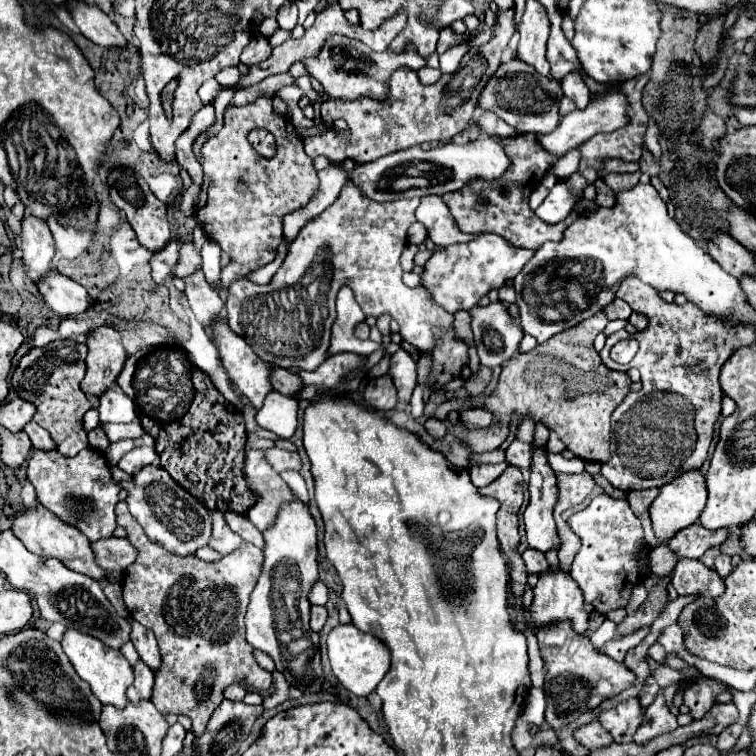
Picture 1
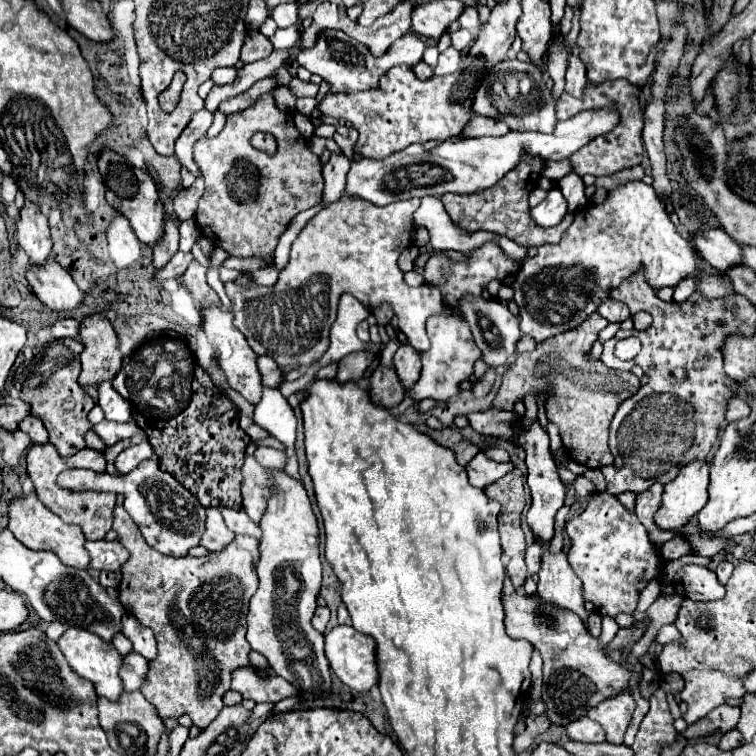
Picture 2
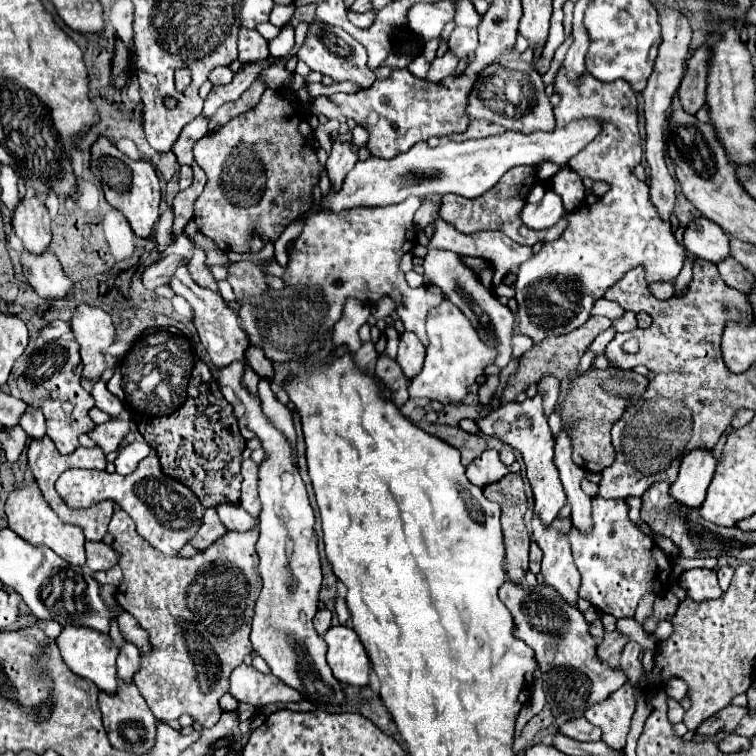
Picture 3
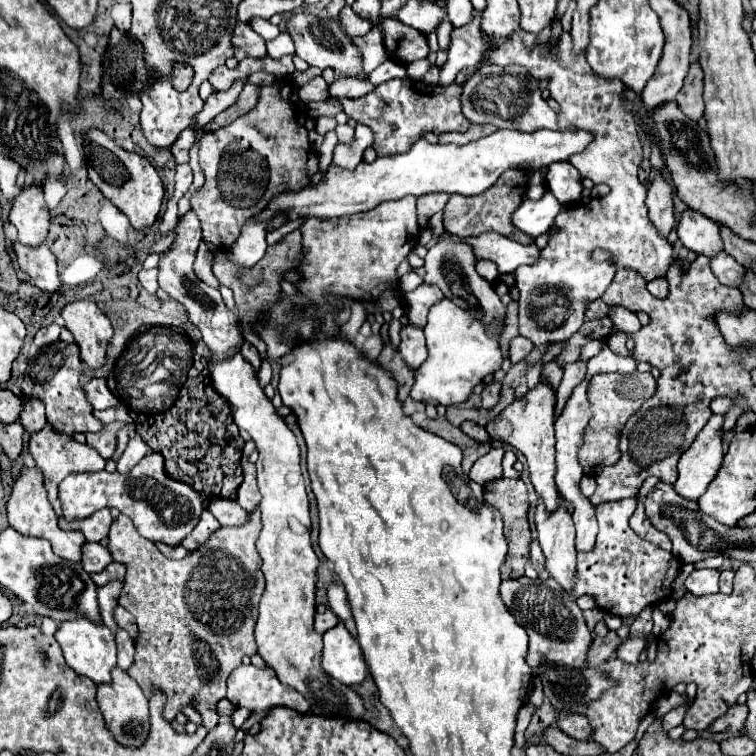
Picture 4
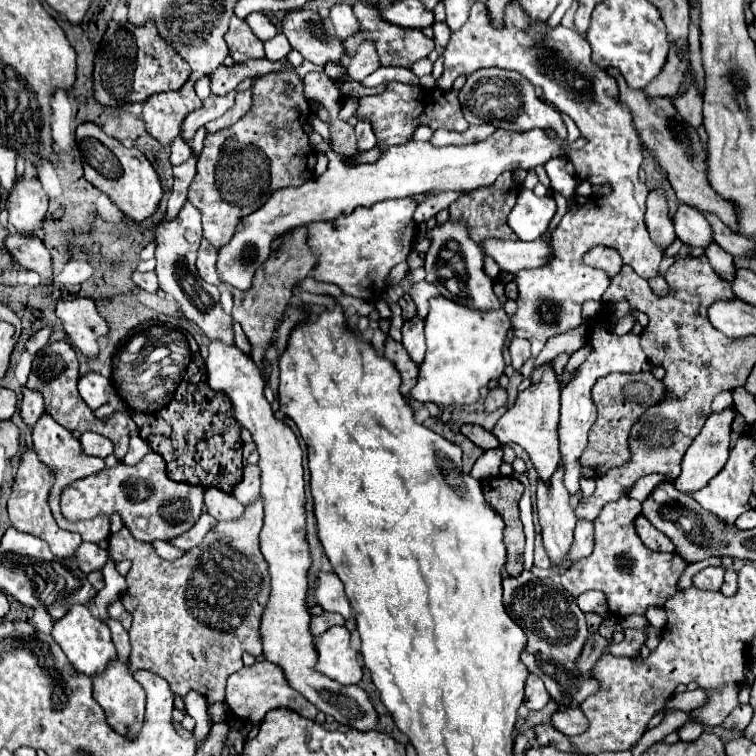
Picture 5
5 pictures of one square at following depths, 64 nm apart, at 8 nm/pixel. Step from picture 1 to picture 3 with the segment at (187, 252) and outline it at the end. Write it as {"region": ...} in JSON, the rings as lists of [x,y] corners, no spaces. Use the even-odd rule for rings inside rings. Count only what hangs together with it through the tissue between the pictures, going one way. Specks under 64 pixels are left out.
{"region":[[[176,254],[164,258],[162,262],[152,264],[150,268],[144,270],[144,274],[142,274],[142,284],[144,284],[148,290],[156,290],[158,286],[162,286],[162,284],[172,276],[170,272],[174,272],[174,268],[176,268],[178,264],[180,264],[180,256],[176,256]]]}

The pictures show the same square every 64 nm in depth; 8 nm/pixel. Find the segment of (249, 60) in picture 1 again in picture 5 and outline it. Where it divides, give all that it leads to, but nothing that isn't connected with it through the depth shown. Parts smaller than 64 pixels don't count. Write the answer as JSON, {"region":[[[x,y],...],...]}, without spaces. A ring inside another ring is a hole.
{"region":[[[232,16],[230,28],[225,35],[226,44],[228,44],[229,54],[234,58],[234,62],[244,62],[244,60],[258,60],[264,58],[264,48],[262,40],[258,40],[252,30],[243,19]]]}

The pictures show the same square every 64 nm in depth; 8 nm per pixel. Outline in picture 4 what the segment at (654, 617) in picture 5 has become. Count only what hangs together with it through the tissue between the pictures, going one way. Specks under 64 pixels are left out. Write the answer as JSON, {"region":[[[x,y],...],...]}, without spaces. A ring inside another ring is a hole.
{"region":[[[652,606],[652,620],[654,620],[654,630],[652,630],[654,636],[660,636],[668,628],[668,624],[670,624],[668,616],[662,614],[662,610],[658,606]]]}

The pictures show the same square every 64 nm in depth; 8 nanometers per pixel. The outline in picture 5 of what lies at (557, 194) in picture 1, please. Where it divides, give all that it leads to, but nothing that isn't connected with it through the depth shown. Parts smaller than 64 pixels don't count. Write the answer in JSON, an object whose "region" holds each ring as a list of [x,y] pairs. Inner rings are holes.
{"region":[[[522,188],[516,206],[508,214],[508,226],[522,240],[536,240],[546,232],[554,214],[556,202],[552,196],[538,198],[532,190]]]}

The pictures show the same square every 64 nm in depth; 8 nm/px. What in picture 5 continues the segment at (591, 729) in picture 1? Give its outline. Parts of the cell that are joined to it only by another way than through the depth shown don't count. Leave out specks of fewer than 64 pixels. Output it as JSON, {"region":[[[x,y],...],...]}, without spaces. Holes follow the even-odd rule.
{"region":[[[558,708],[552,716],[552,726],[566,736],[576,736],[586,730],[586,716],[580,708]]]}

